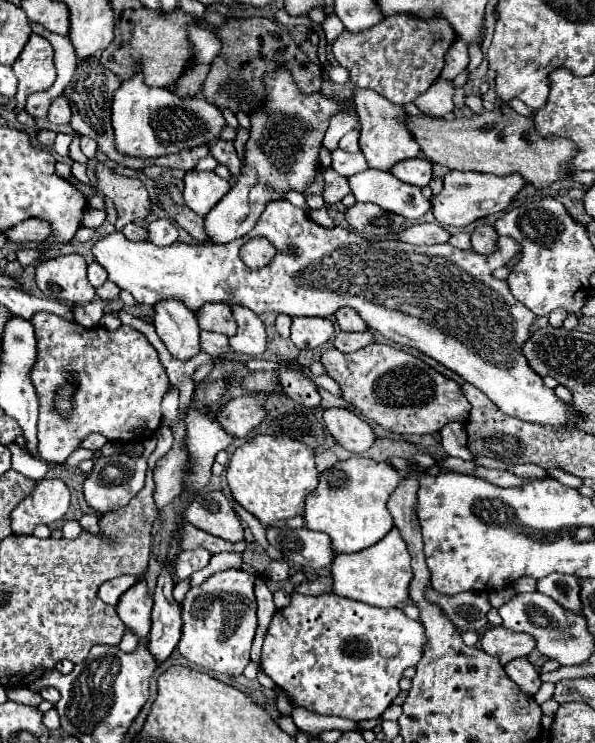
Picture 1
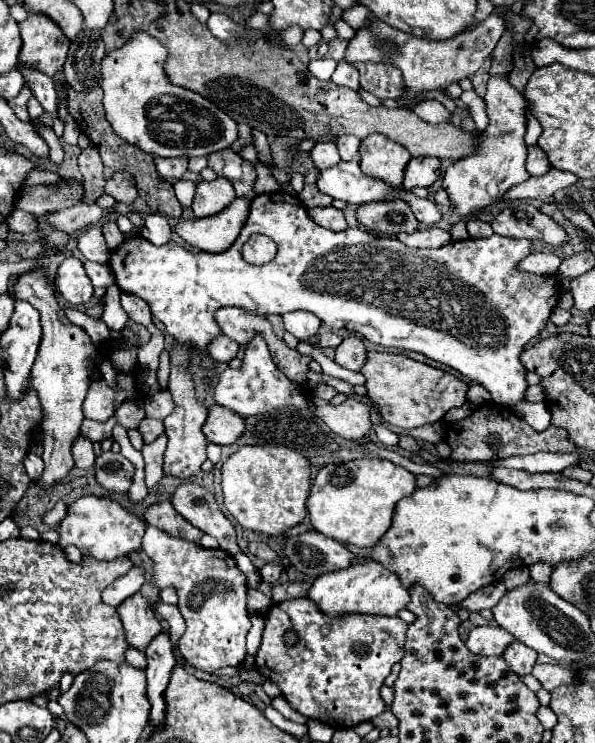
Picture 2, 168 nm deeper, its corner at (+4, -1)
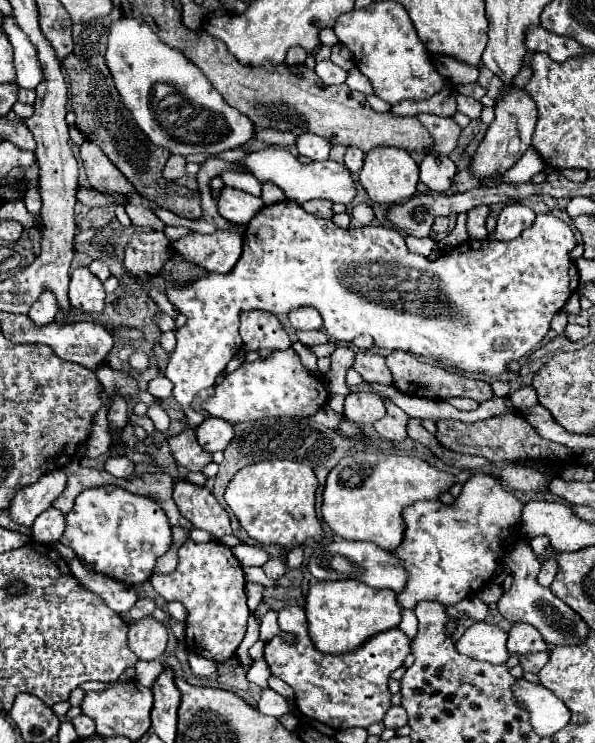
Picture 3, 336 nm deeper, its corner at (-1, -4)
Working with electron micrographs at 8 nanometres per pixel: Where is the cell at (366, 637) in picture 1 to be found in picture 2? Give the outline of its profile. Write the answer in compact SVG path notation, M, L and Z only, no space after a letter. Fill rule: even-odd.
M307 597L281 601L273 605L265 617L263 643L255 655L255 667L265 679L279 685L283 697L297 713L307 719L317 719L317 709L323 711L325 703L333 703L335 709L325 709L321 719L335 727L355 727L357 723L371 721L385 709L379 689L391 673L391 667L403 659L405 629L407 623L399 617L345 617L345 621L329 621L329 617L321 617L321 613L317 613L317 605L313 605ZM289 629L299 635L299 643L295 647L287 647L283 641L283 633Z

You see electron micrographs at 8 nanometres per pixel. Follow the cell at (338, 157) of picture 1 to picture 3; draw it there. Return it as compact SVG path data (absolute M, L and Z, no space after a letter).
M302 134L296 140L296 150L298 154L310 158L310 160L328 160L330 156L330 144L326 140L322 140L316 134Z

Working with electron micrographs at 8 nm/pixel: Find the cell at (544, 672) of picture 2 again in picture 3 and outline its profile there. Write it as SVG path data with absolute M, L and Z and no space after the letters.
M536 652L536 654L530 654L522 660L522 668L524 672L532 672L532 674L538 674L544 666L546 666L546 660L548 660L548 654L546 652Z

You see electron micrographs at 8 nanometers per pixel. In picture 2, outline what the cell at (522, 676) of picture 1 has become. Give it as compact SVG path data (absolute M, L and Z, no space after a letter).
M513 641L505 653L503 653L503 659L509 663L509 667L517 673L517 675L527 675L531 673L535 661L537 661L537 651L535 649L529 649L527 645L523 645L521 641Z

